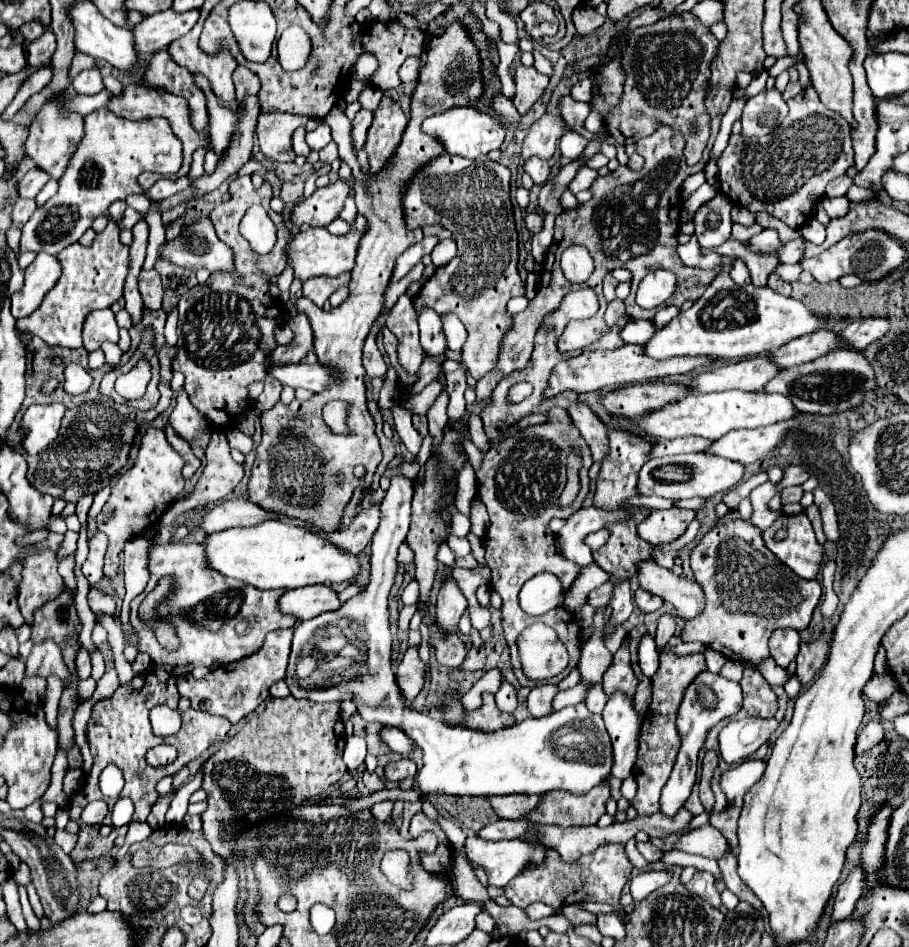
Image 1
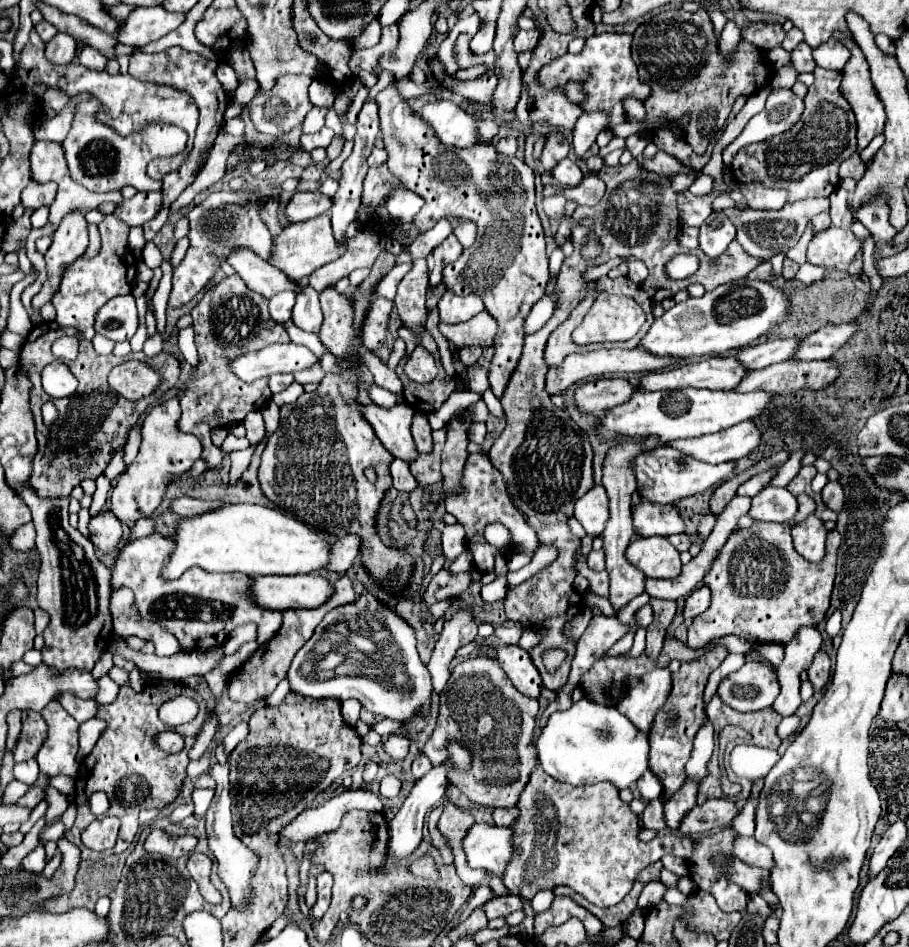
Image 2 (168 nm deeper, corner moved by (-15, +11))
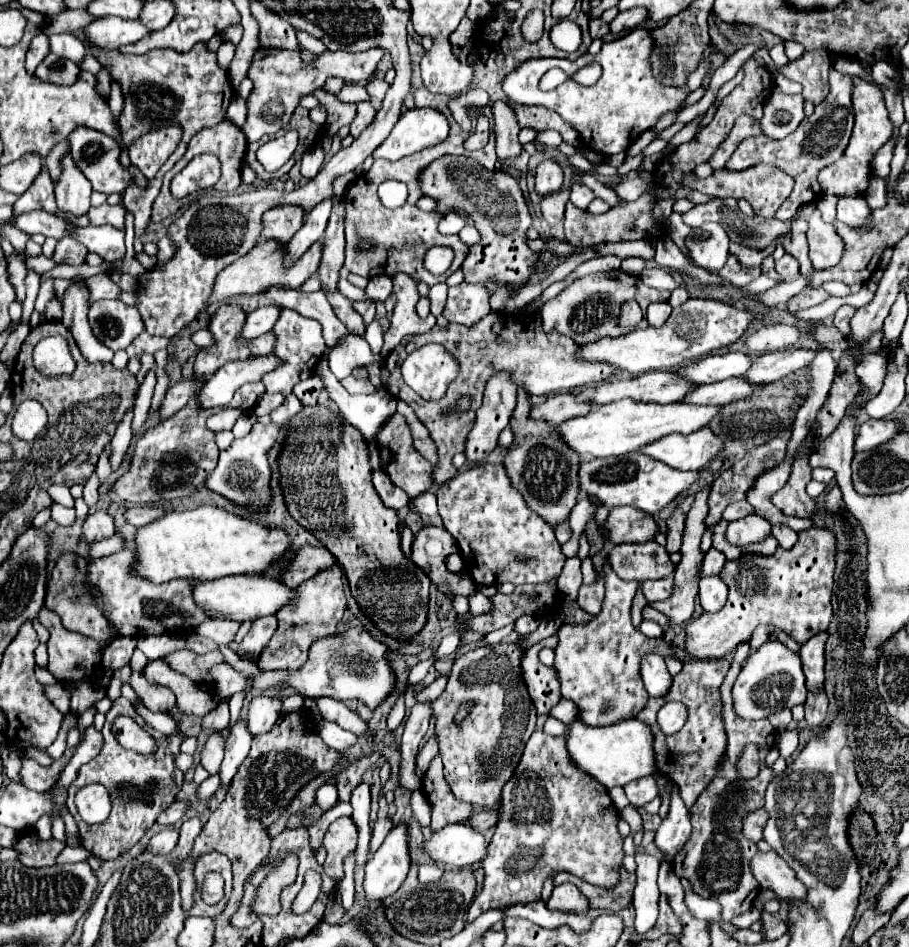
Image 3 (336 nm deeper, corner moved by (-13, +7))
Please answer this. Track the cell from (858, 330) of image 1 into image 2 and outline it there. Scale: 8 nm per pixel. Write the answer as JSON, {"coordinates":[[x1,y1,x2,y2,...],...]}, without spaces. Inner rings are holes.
{"coordinates":[[848,322,840,326,824,326,818,332,812,332,804,338,804,346,796,352,796,358,800,360,818,360,818,358,830,358,834,352,838,352,842,346,848,344,848,340,860,330,858,322]]}

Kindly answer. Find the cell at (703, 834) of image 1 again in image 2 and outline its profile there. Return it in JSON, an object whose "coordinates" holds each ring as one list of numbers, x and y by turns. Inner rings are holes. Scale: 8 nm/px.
{"coordinates":[[736,836,732,842,732,852,736,858,740,858,750,866,758,866,766,870,772,868,772,852,752,836]]}

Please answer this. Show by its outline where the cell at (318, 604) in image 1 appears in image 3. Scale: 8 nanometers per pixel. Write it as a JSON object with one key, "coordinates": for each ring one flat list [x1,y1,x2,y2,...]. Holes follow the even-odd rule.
{"coordinates":[[224,576,210,582,198,582,192,590,194,602,202,606,202,610,210,618,224,618,236,622,276,614,286,602,290,602,290,598,294,598,294,594,296,590,282,586,282,582,270,576]]}

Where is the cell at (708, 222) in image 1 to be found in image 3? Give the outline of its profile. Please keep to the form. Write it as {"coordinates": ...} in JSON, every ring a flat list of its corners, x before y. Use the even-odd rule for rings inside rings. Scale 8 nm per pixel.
{"coordinates":[[714,222,694,228,686,238,686,248,690,250,688,256,696,266,706,270,720,270,726,264,728,244,730,240,726,238,726,232]]}

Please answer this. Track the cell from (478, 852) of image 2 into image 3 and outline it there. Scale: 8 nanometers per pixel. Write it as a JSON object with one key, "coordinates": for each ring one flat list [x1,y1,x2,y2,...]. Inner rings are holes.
{"coordinates":[[448,824,442,830,432,832,432,836,422,844,430,860,454,868,480,862,482,856,486,856,486,846,488,844,480,832,462,824]]}

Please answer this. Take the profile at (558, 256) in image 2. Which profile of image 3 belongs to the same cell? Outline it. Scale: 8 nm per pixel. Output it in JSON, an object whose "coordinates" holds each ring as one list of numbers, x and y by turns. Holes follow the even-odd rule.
{"coordinates":[[572,184,572,194,570,194,570,202,582,210,586,210,590,206,590,202,596,198,596,194,584,186,584,184]]}

